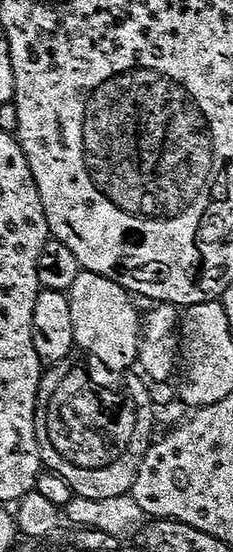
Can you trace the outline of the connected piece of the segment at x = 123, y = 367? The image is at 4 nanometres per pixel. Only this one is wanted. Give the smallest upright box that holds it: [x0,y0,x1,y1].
[66,270,142,374]

